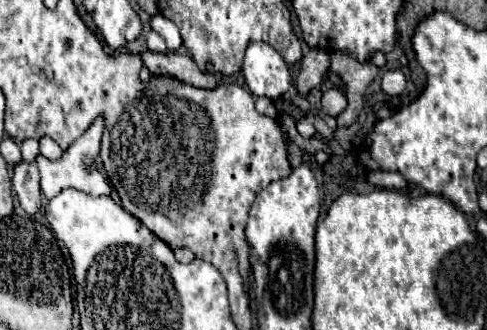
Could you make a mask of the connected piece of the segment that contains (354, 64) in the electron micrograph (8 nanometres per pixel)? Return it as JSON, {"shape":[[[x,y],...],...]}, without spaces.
{"shape":[[[345,53],[331,55],[331,71],[343,79],[349,101],[349,107],[336,118],[337,127],[349,127],[357,121],[363,107],[363,95],[379,71],[373,63],[359,63]]]}

